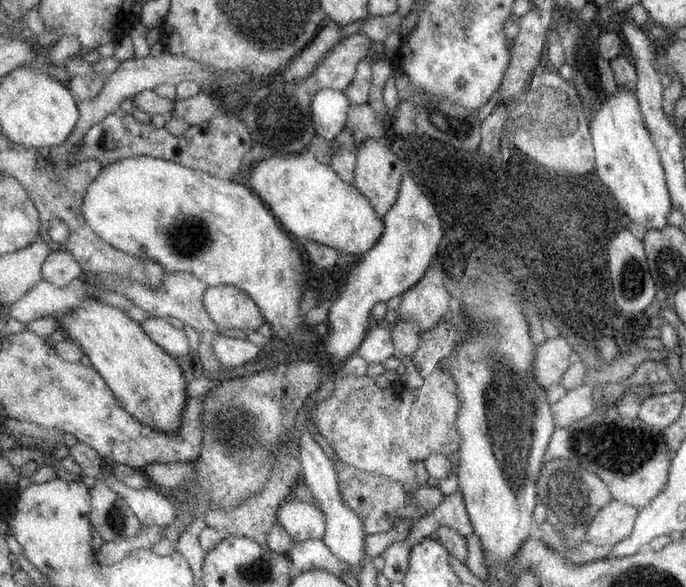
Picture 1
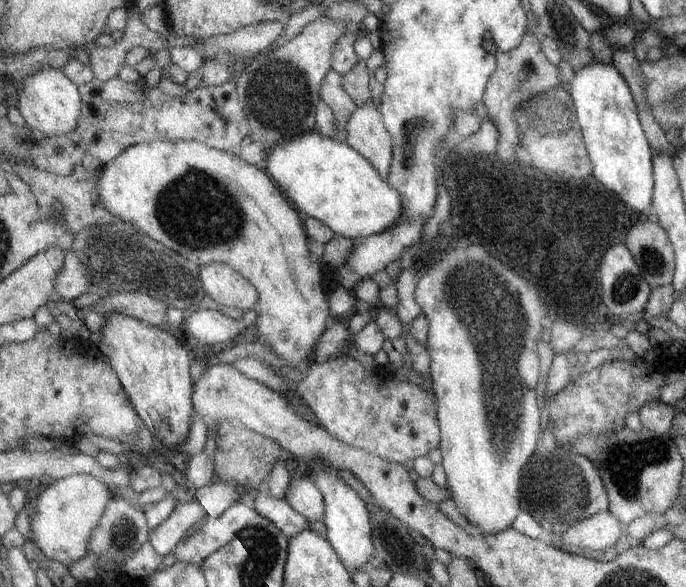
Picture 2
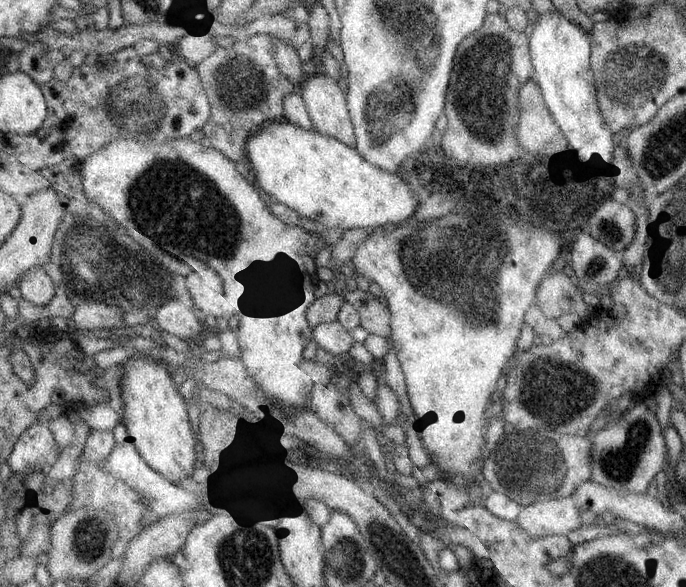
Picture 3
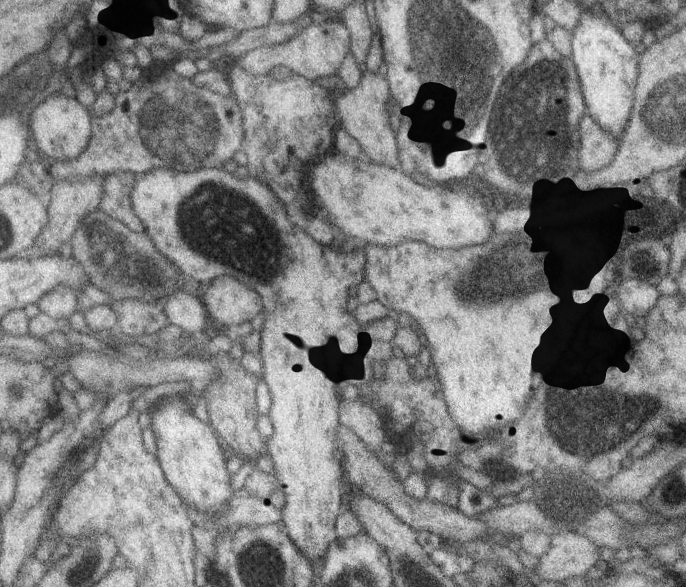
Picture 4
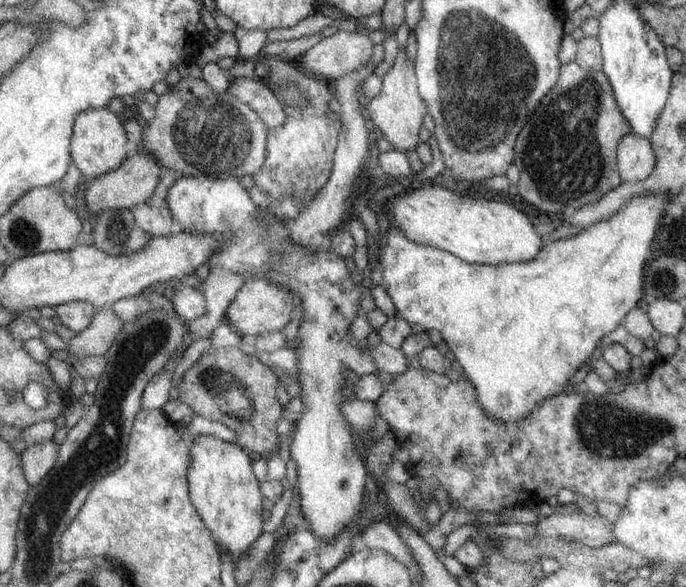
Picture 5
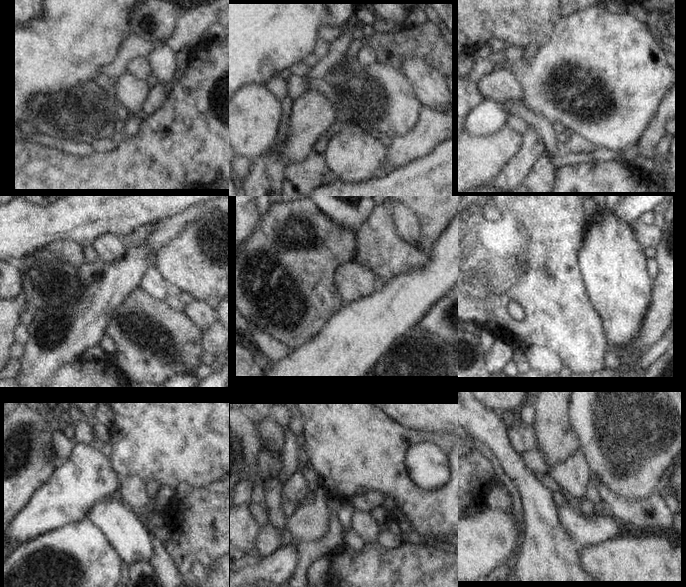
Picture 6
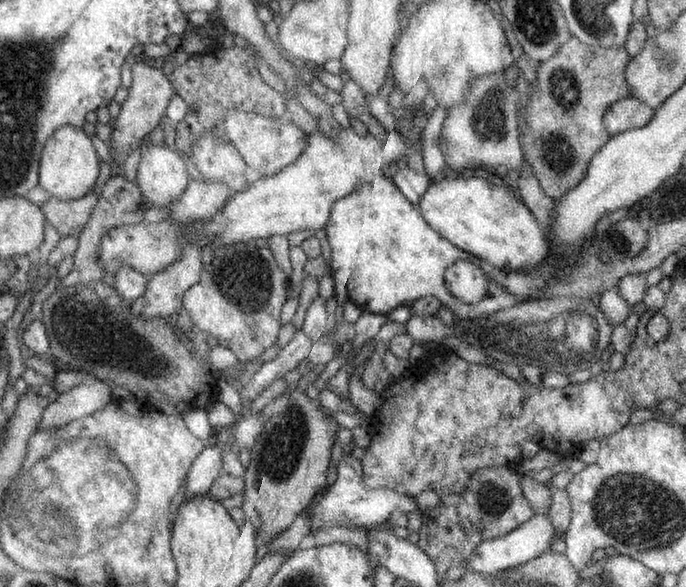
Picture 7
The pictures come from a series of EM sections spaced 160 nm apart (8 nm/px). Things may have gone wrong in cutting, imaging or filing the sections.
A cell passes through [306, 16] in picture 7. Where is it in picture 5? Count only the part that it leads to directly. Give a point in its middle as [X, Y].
[334, 57]

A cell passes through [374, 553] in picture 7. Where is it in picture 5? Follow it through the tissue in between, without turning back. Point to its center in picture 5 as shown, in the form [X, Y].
[380, 536]

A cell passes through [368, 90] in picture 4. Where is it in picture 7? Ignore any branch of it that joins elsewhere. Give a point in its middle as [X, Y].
[374, 17]

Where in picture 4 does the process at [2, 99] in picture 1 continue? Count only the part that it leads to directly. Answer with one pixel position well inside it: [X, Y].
[63, 128]

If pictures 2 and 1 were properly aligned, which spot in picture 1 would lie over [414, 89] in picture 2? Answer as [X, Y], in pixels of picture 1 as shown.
[417, 112]

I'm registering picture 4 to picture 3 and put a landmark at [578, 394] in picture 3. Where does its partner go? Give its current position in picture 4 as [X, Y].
[614, 428]

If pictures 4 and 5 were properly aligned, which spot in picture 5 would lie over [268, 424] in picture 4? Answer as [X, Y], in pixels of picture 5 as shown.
[292, 433]

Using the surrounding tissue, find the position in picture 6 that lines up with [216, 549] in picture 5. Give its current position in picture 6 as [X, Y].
[603, 299]

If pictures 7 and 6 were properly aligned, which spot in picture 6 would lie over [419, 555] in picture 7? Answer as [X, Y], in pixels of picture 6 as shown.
[153, 543]

